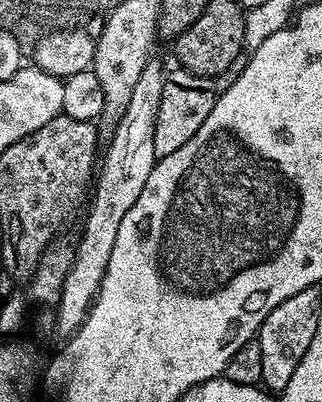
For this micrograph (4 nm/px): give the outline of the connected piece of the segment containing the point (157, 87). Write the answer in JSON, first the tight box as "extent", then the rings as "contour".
{"extent":[54,59,166,338],"contour":[[[151,59],[146,63],[131,94],[126,113],[112,139],[107,142],[108,150],[105,153],[103,150],[94,177],[94,188],[82,217],[84,230],[80,233],[80,242],[74,245],[72,266],[54,306],[54,321],[56,317],[56,329],[61,333],[61,338],[71,337],[86,319],[106,275],[106,263],[110,263],[110,251],[114,251],[114,239],[118,239],[118,227],[122,227],[126,211],[138,203],[138,195],[142,195],[142,187],[146,187],[146,179],[150,179],[150,171],[154,171],[156,166],[158,159],[154,155],[154,123],[158,119],[158,103],[162,103],[165,76],[166,68],[162,62]]]}

